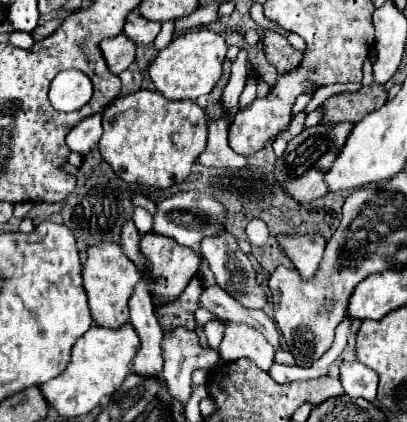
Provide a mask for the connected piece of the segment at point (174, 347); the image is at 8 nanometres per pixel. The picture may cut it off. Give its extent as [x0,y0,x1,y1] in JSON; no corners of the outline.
[163,327,219,405]

